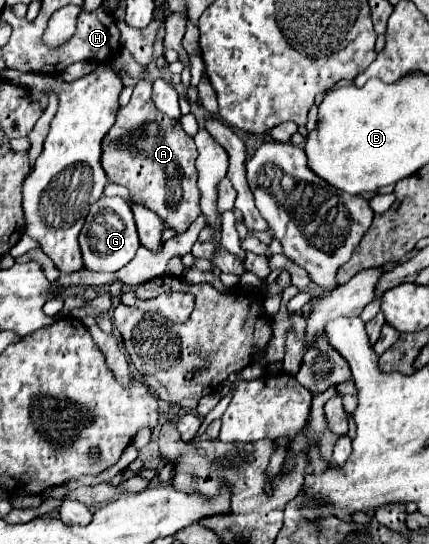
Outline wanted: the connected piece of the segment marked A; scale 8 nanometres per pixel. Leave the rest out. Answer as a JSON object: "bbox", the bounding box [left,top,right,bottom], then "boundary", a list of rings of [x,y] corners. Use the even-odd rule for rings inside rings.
{"bbox":[102,81,200,231],"boundary":[[[138,81],[128,105],[118,111],[118,121],[102,139],[102,169],[108,181],[128,187],[130,201],[154,211],[166,227],[186,231],[200,211],[198,171],[194,167],[198,149],[190,135],[184,133],[178,121],[162,115],[152,99],[152,83]],[[152,127],[158,127],[152,131]]]}

